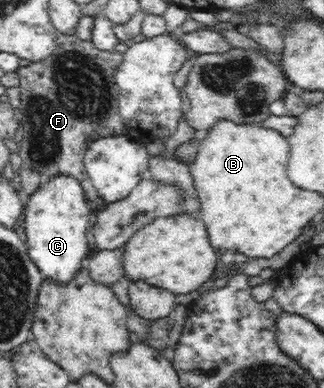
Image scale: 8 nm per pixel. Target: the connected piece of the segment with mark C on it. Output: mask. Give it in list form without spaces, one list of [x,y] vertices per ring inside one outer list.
[[[57,174],[45,178],[24,207],[22,224],[27,235],[29,256],[47,279],[54,282],[66,283],[78,270],[85,265],[92,247],[88,239],[88,230],[93,224],[89,219],[91,212],[87,206],[87,196],[79,179],[69,174]]]

